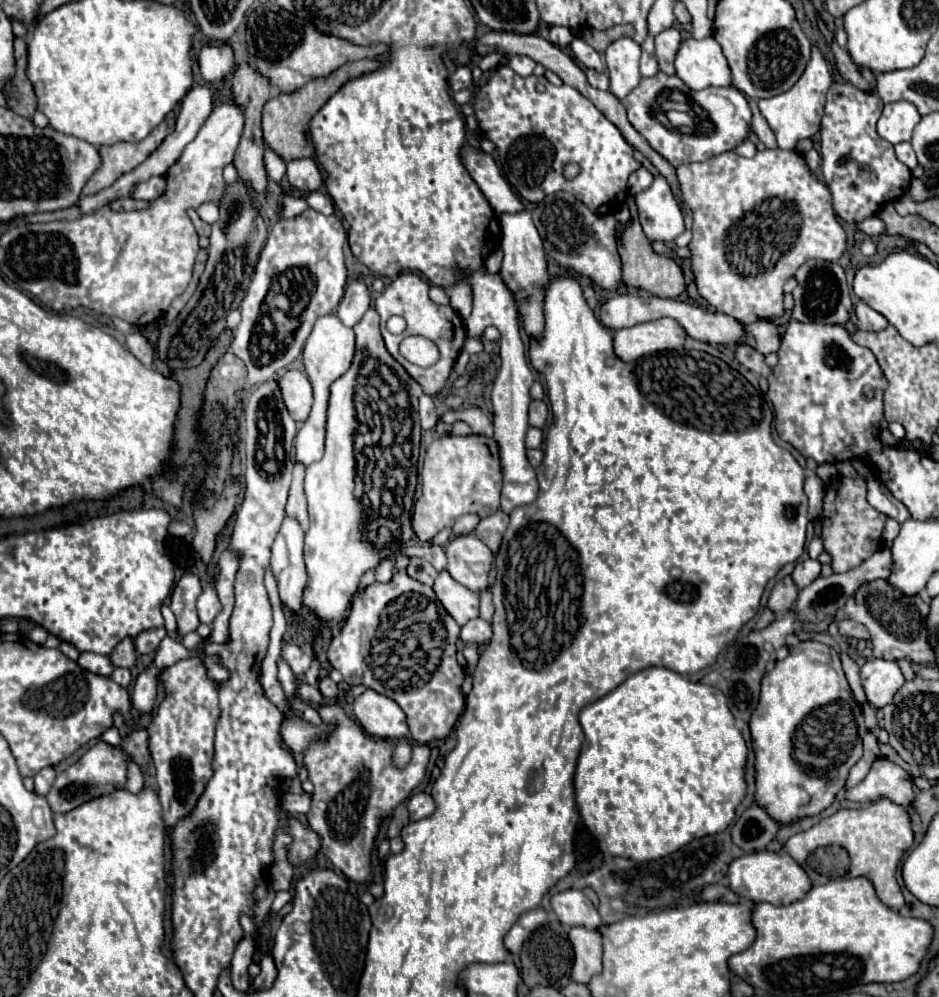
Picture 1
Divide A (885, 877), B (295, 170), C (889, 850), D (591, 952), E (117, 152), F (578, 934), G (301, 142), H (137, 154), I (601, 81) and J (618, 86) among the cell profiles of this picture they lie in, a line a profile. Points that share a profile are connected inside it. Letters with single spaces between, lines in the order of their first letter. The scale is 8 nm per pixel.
A C
B
D F
E H
G
I
J

